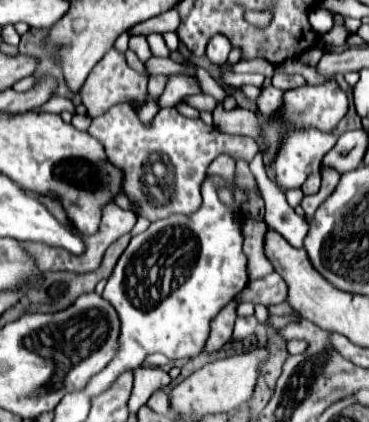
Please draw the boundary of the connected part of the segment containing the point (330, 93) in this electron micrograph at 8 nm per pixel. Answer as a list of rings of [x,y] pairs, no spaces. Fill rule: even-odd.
[[[336,80],[288,90],[284,104],[288,104],[288,116],[292,116],[296,124],[312,124],[324,132],[336,128],[348,112],[348,96]]]

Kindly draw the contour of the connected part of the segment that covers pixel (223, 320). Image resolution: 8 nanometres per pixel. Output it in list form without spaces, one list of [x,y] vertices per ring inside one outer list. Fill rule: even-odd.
[[[232,300],[214,320],[212,320],[212,330],[210,330],[210,338],[206,342],[204,352],[216,352],[226,340],[232,338],[232,330],[234,330],[234,320],[236,320],[236,304],[240,300]]]

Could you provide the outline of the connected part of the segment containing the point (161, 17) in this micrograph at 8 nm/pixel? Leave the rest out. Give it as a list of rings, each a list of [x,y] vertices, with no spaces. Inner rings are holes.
[[[168,10],[168,12],[158,14],[156,18],[146,20],[144,24],[134,26],[130,34],[148,34],[148,32],[164,34],[164,32],[176,32],[178,26],[180,26],[180,14],[176,10]]]

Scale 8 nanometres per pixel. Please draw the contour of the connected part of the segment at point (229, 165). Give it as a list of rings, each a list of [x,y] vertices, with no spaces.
[[[220,154],[212,164],[210,164],[210,168],[208,168],[208,174],[212,176],[212,174],[218,174],[218,176],[222,176],[224,180],[232,180],[232,176],[234,176],[234,166],[236,166],[236,160],[232,158],[232,156],[228,156],[228,154]]]

